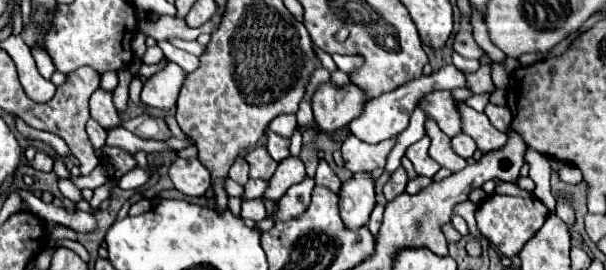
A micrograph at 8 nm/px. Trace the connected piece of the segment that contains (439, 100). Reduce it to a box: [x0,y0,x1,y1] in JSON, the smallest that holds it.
[418,92,462,138]

